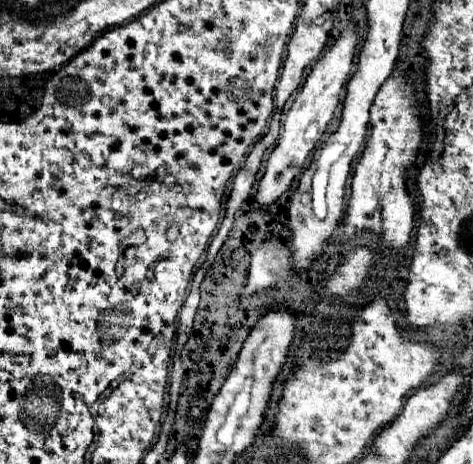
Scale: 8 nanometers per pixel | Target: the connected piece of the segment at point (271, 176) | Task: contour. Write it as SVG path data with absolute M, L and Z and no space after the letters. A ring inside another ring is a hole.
M349 28L341 34L341 38L337 38L337 42L311 68L311 72L305 80L305 86L299 90L293 106L289 108L289 112L285 116L283 134L281 134L277 146L273 148L271 156L267 160L265 174L263 174L259 188L257 188L257 194L255 194L255 202L257 202L259 210L267 212L273 204L277 204L277 200L291 188L293 180L303 172L307 156L313 152L313 148L319 144L321 136L325 134L327 124L331 122L335 108L341 100L343 88L351 78L355 46L357 46L357 32L353 28Z

